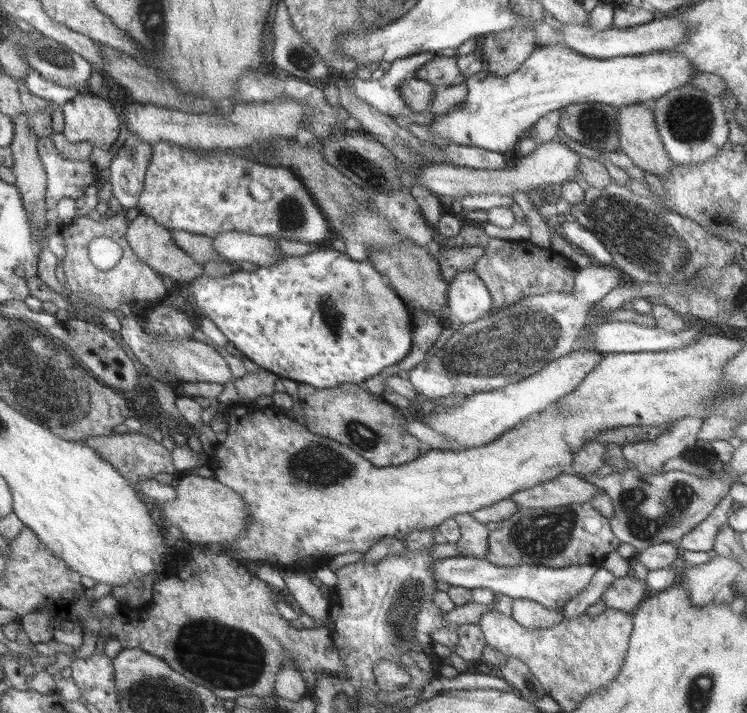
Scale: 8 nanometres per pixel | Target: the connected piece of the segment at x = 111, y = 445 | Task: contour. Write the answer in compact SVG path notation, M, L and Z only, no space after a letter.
M112 433L108 436L91 436L86 437L84 444L91 446L92 449L97 451L108 462L116 466L116 469L120 471L120 474L124 475L124 478L128 478L128 481L134 485L138 485L138 481L142 477L150 477L154 479L154 476L158 472L166 472L166 474L176 473L176 468L172 463L172 453L168 451L162 443L156 442L151 437L142 433Z

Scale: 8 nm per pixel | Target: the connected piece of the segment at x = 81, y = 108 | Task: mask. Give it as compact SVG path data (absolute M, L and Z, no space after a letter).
M79 92L72 100L66 104L60 104L59 107L64 115L64 136L66 140L72 143L88 142L92 147L102 148L109 151L113 143L120 142L123 135L122 115L116 111L114 104L101 95Z

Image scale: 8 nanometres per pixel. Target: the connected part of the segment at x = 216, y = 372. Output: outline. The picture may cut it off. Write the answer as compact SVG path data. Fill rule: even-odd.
M136 314L133 317L124 317L120 322L121 330L117 337L125 345L124 347L136 359L136 361L140 363L142 362L142 364L148 368L148 371L144 372L148 372L146 375L147 378L155 378L172 388L174 388L176 384L180 384L180 382L214 382L223 385L230 381L234 382L234 376L232 376L232 372L230 372L230 366L228 366L226 359L214 347L196 341L196 339L188 339L185 341L162 341L156 339L156 341L152 341L152 337L150 337L150 335L148 335L148 333L146 333L146 331L140 326L139 316Z

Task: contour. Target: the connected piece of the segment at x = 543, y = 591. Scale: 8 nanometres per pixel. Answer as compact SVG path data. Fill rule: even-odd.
M456 556L436 559L432 572L440 582L462 588L490 588L493 593L506 595L512 599L528 599L540 603L548 609L563 610L564 605L592 581L598 565L568 565L566 568L550 568L546 566L516 565L499 567L488 559L474 556Z

